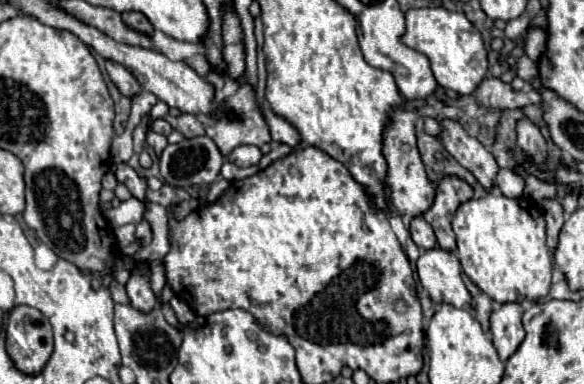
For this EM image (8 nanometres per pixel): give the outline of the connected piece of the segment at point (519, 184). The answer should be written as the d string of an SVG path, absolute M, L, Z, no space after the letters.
M507 168L499 170L499 174L495 178L495 184L503 192L503 196L515 198L515 200L521 198L523 190L525 190L525 180L521 178L521 174L517 174L515 170L507 170Z

